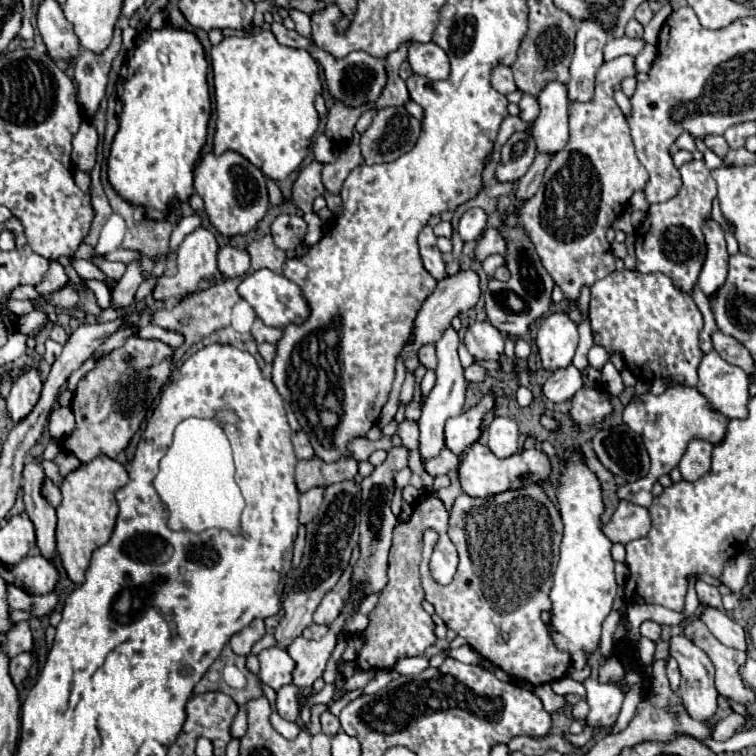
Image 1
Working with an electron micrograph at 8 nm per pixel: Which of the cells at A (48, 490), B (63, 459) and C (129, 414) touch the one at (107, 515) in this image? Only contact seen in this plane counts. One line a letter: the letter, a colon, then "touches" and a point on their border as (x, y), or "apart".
A: touches (60, 496)
B: touches (72, 471)
C: touches (97, 456)

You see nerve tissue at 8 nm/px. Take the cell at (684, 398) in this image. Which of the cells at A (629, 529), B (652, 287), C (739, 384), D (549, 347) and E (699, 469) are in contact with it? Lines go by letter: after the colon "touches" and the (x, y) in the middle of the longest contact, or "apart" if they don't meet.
A: touches (635, 503)
B: touches (683, 383)
C: touches (709, 404)
D: apart
E: touches (689, 442)

